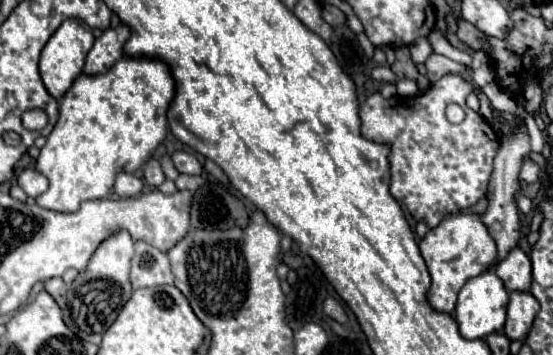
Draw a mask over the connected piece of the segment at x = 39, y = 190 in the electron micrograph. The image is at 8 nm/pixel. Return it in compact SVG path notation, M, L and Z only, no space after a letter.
M28 167L18 175L18 185L26 191L28 197L36 199L38 195L42 195L48 189L48 179L38 169Z

